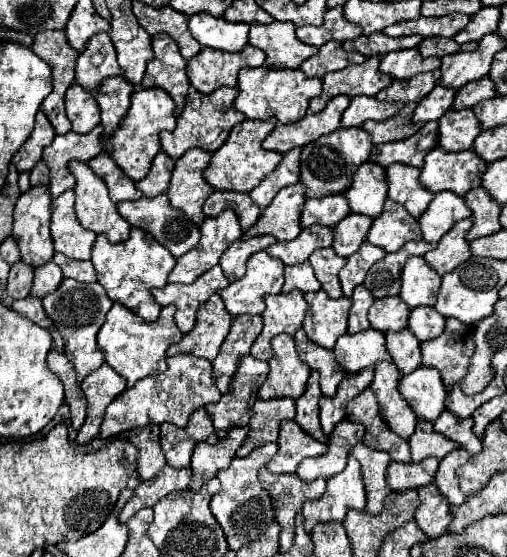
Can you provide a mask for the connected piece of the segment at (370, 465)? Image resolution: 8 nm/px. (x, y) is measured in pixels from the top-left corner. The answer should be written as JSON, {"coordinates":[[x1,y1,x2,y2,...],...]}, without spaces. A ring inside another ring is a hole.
{"coordinates":[[359,442,357,446,351,448,351,456,355,456,361,464,361,474,363,474,363,484,367,492,367,506,365,510,369,514,379,514,383,510,385,498,391,494,389,484,385,480,385,470,391,462,389,454,381,450,373,450]]}

